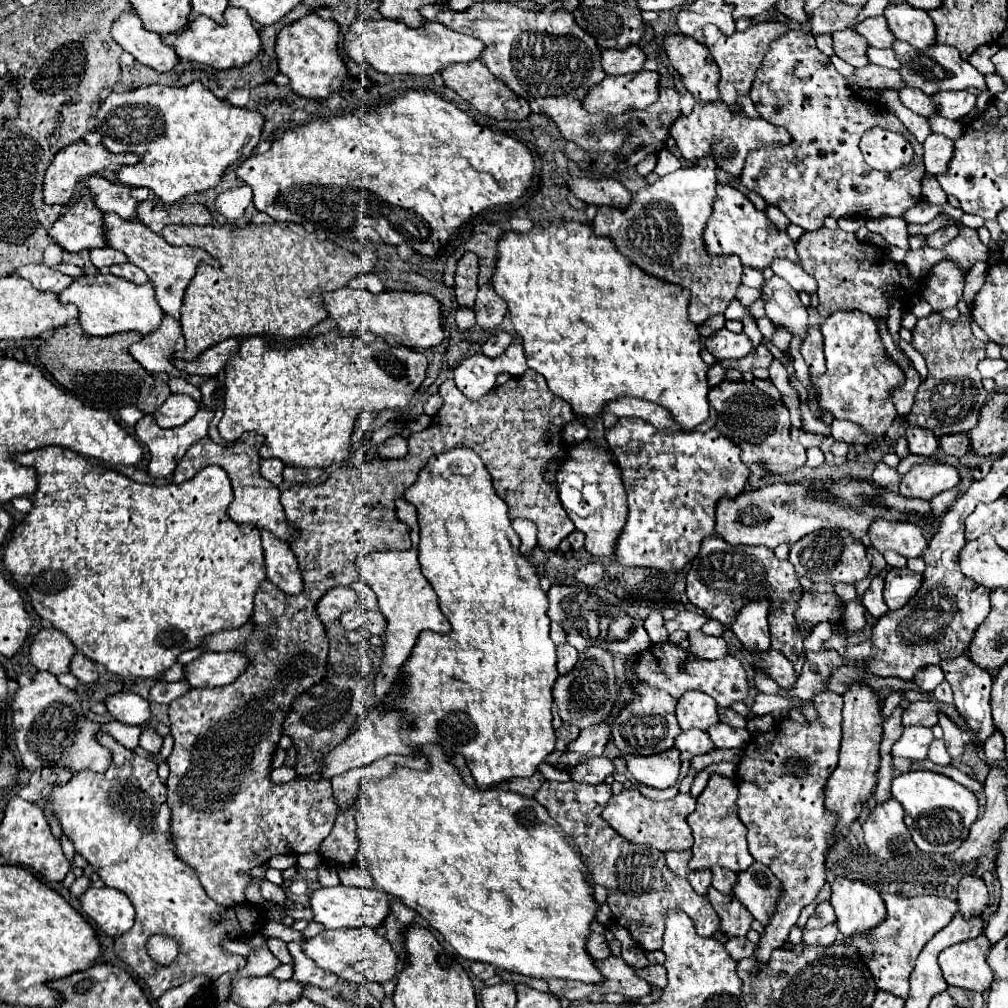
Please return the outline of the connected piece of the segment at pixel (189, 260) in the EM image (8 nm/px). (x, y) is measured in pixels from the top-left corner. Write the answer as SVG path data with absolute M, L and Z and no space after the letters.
M103 212L103 228L105 228L107 248L123 252L131 264L141 268L149 276L149 282L153 284L157 304L163 308L163 312L167 312L179 320L181 300L183 300L185 288L189 284L189 278L195 276L195 268L197 268L199 260L207 260L207 264L211 264L213 262L211 256L205 254L201 248L171 246L159 234L149 232L141 222L121 220L121 216L113 216L113 212Z

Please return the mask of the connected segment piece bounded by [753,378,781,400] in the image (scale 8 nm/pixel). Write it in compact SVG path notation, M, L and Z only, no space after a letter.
M753 379L753 384L759 388L762 392L765 392L767 396L770 398L773 398L773 400L781 400L781 394L780 392L775 388L775 386L772 384L771 380L768 379Z

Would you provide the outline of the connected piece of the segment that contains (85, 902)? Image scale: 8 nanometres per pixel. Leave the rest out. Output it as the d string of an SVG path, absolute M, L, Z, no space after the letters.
M109 886L87 888L79 898L81 910L107 934L121 936L135 922L135 908L121 890Z

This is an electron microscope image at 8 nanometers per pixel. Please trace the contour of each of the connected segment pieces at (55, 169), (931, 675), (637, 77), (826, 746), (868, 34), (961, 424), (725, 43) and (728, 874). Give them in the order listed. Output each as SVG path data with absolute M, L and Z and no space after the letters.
M75 142L75 144L69 144L67 148L59 150L55 154L55 158L51 160L49 168L45 170L45 182L43 182L43 202L45 204L59 204L59 206L65 206L77 184L81 184L87 176L93 176L93 174L99 174L103 170L117 170L121 166L127 166L127 164L137 164L137 156L133 154L109 154L105 146L97 144L97 146L89 146L89 144L83 144L83 142Z
M925 666L925 668L919 668L917 672L915 672L915 676L913 676L913 682L919 686L919 688L923 688L925 692L933 692L933 688L937 686L937 684L941 684L945 678L943 678L943 672L941 672L941 668L939 666Z
M633 72L629 76L607 76L599 84L593 84L589 88L589 94L581 100L587 112L591 114L623 114L631 110L643 110L649 108L657 100L657 84L659 84L659 74L657 72Z
M817 692L813 696L813 704L817 710L817 718L813 722L795 722L783 720L775 724L773 732L763 732L743 748L741 762L737 766L737 788L739 788L739 818L747 826L747 842L749 854L765 864L779 880L781 880L781 894L775 902L775 914L771 916L769 924L765 926L759 942L755 946L753 958L761 962L759 968L765 968L773 950L783 948L789 930L795 926L799 912L803 906L811 904L825 884L825 850L829 848L829 836L833 832L833 814L825 812L825 782L837 764L837 744L841 740L841 704L843 698L835 692Z
M883 16L865 18L861 24L857 24L855 32L861 34L867 40L867 44L873 48L889 48L891 42L895 40L895 36L889 32Z
M931 312L929 316L917 320L911 332L911 346L921 352L929 372L917 388L913 408L907 414L907 422L911 426L931 430L937 438L943 434L969 432L969 428L977 424L981 404L987 400L981 374L977 372L977 362L985 358L985 342L973 336L969 324L969 316L959 316L955 322L947 322L939 312Z
M759 22L749 26L745 32L735 32L733 36L725 36L721 34L713 24L707 24L703 28L703 36L705 36L705 46L711 52L715 64L719 66L719 90L721 90L721 82L729 92L721 92L721 100L729 106L729 108L737 108L737 94L749 94L749 88L755 80L755 72L761 66L761 60L765 58L769 44L779 38L781 34L785 34L789 30L789 26L785 22Z
M713 866L711 872L713 872L713 888L717 888L721 894L731 894L733 880L737 878L737 874L721 866Z

